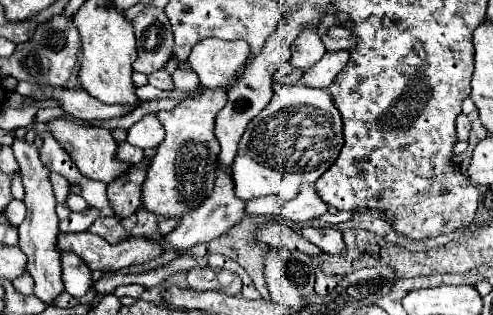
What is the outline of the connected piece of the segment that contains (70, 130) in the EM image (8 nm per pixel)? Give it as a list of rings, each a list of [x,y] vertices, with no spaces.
[[[63,117],[59,119],[51,119],[49,121],[49,129],[53,133],[53,137],[59,141],[59,145],[71,155],[73,163],[79,167],[79,171],[89,177],[89,179],[99,179],[103,183],[111,183],[115,181],[121,173],[125,173],[129,169],[127,163],[121,163],[115,159],[115,149],[117,149],[117,141],[113,139],[109,129],[103,127],[83,127],[77,125],[73,121],[67,121]]]

